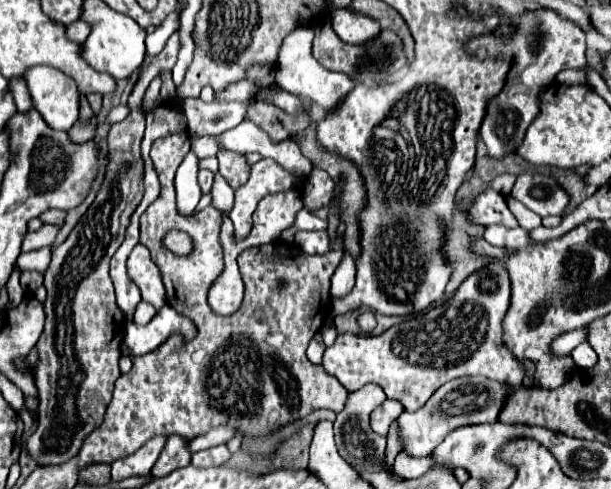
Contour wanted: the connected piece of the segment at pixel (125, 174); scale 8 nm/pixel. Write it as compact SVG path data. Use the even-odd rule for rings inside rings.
M172 33L172 37L166 41L166 47L162 49L160 55L150 57L146 55L142 67L140 67L140 79L128 99L128 105L132 107L132 113L128 119L114 123L108 135L108 167L104 175L104 185L92 207L86 211L82 221L72 229L68 239L52 251L52 265L44 273L44 287L46 287L46 301L44 313L46 313L46 325L44 331L38 339L38 353L40 353L40 363L36 369L36 387L38 387L38 397L40 397L40 407L38 407L38 429L28 437L26 441L26 451L28 455L38 463L38 465L58 465L66 463L80 451L86 435L94 431L102 423L102 417L106 413L106 407L112 399L114 383L120 377L118 369L118 359L120 359L120 343L124 339L126 331L126 321L120 309L116 307L116 295L112 287L112 279L108 275L110 259L116 253L116 249L124 241L126 227L130 225L130 217L138 203L144 197L144 159L140 155L140 141L144 135L144 113L140 111L140 103L144 97L144 91L148 89L150 81L162 71L162 69L172 69L180 51L180 35ZM94 241L104 241L106 249L98 251L94 247Z

